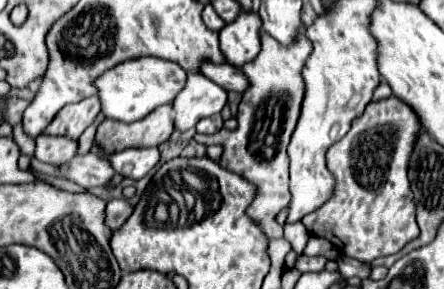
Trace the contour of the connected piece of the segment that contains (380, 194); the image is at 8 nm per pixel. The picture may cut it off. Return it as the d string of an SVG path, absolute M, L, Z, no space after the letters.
M396 96L370 102L364 114L352 122L348 134L336 144L332 144L326 152L328 170L332 172L336 184L330 200L302 218L302 224L308 228L308 232L312 236L330 240L342 254L362 262L372 262L374 258L396 254L404 244L414 240L420 234L420 230L416 224L416 204L414 194L410 190L408 166L422 130L424 128L420 124L418 114Z

